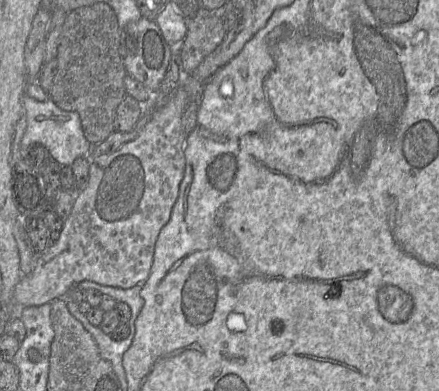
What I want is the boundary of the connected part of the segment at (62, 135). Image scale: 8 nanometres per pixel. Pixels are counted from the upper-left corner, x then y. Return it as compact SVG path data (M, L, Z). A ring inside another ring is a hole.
M27 94L23 97L23 105L27 125L20 142L20 151L26 149L33 142L39 142L47 147L52 157L61 166L71 166L78 157L91 159L93 145L84 136L77 112L60 109L51 98L46 101L38 101Z

